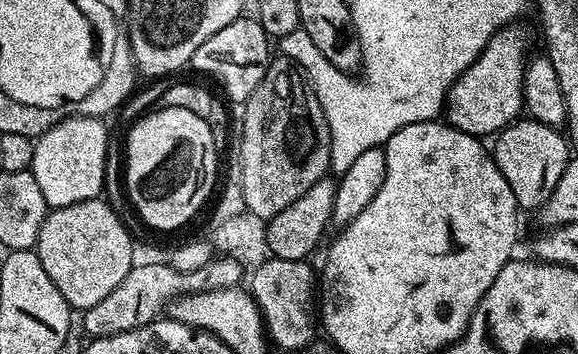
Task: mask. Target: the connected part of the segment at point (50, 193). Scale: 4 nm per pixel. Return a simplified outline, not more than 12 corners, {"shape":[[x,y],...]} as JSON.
{"shape":[[94,115],[52,123],[31,162],[48,208],[98,199],[107,127]]}

